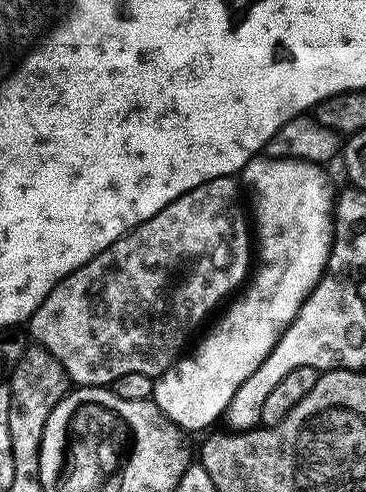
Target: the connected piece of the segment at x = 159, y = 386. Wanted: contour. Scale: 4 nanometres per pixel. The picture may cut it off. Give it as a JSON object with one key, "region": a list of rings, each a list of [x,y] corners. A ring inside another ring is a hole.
{"region":[[[260,154],[245,165],[241,173],[246,191],[248,188],[255,195],[251,200],[250,211],[253,213],[253,240],[257,245],[257,267],[254,269],[253,279],[246,285],[247,293],[220,318],[219,325],[200,342],[195,356],[184,355],[155,380],[153,403],[188,433],[209,427],[218,416],[220,419],[226,413],[241,382],[245,382],[245,378],[249,378],[249,374],[253,374],[253,370],[257,370],[257,366],[261,366],[261,362],[275,348],[279,336],[295,319],[299,307],[306,302],[307,296],[323,277],[327,267],[333,239],[337,191],[331,185],[331,180],[323,169],[326,167],[322,163],[298,158],[286,159],[270,160],[267,154]]]}

